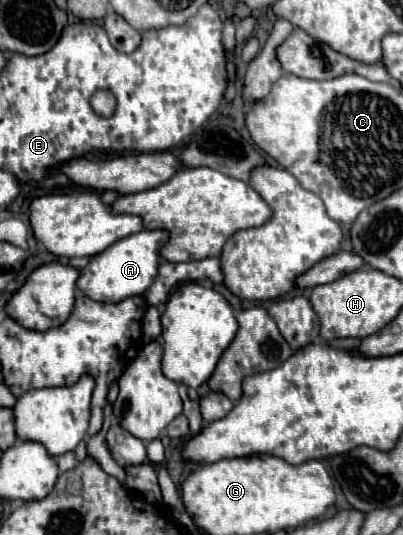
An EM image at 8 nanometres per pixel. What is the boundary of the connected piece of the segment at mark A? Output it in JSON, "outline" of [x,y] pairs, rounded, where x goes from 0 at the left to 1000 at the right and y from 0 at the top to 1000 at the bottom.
{"outline":[[[350,430],[340,437],[290,449],[261,471],[231,479],[211,501],[201,501],[191,538],[226,561],[246,564],[300,564],[305,557],[355,550],[390,516],[395,460],[404,460],[409,452],[414,452],[409,430]]]}

